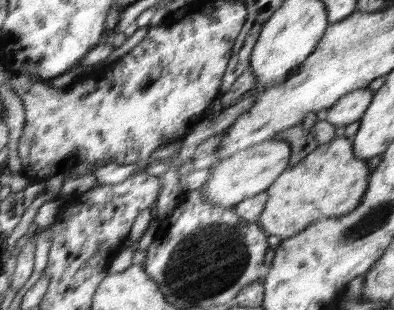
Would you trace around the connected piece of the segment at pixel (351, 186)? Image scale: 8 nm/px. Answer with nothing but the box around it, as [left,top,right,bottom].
[259,136,374,240]

